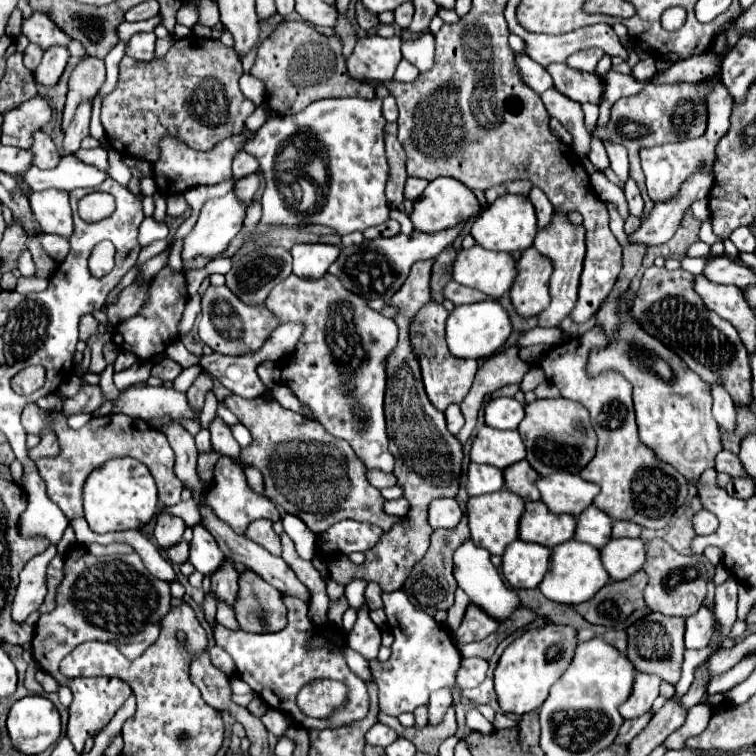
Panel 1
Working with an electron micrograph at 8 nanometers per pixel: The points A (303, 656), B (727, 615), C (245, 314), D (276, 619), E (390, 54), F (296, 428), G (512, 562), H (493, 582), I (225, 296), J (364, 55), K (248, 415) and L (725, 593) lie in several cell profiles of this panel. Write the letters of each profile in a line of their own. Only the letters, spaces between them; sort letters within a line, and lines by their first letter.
A
B L
C I
D
E J
F K
G
H

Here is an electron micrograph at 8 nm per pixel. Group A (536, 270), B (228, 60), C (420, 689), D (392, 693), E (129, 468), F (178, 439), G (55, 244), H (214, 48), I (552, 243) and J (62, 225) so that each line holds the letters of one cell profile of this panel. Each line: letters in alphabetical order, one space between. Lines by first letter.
A
B H
C D
E
F
G
I
J

